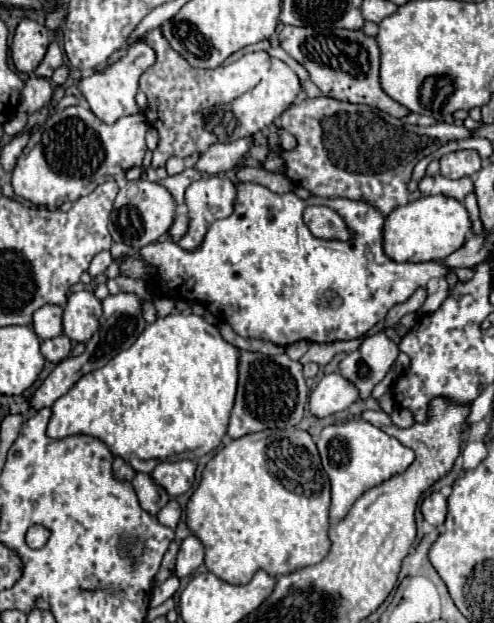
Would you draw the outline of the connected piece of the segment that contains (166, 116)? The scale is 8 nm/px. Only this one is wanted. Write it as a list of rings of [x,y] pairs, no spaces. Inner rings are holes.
[[[150,30],[144,42],[156,52],[156,62],[140,76],[140,90],[148,98],[146,122],[158,130],[160,142],[154,150],[154,168],[164,166],[170,156],[186,158],[206,152],[210,144],[234,142],[268,128],[300,92],[296,72],[266,52],[252,52],[218,70],[198,70],[186,64],[166,44],[162,32]],[[266,54],[266,56],[264,56]]]

